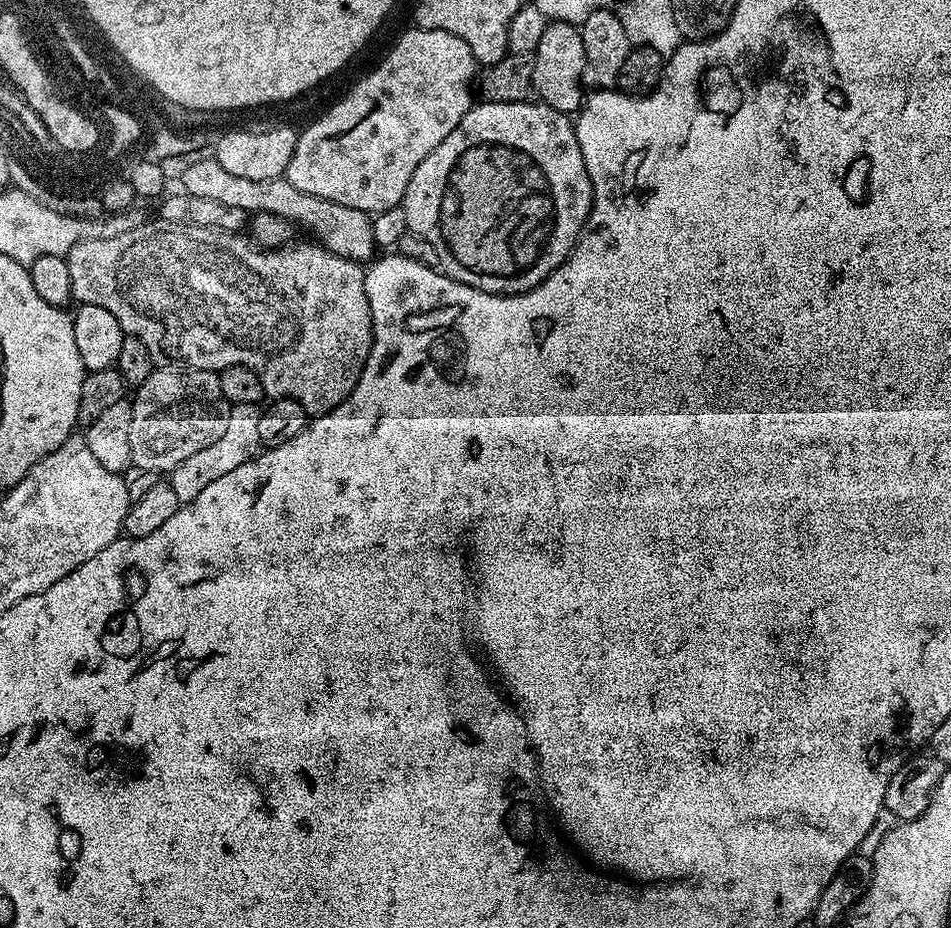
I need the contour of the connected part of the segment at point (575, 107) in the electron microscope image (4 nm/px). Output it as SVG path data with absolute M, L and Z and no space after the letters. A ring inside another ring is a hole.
M565 20L545 23L542 42L538 42L532 56L532 65L534 66L532 91L538 97L539 103L565 114L579 112L586 95L586 88L582 83L586 66L586 50L580 37L579 27L575 24L567 24Z

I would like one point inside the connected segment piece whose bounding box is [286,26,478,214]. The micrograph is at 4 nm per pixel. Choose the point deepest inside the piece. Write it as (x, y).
(361, 153)

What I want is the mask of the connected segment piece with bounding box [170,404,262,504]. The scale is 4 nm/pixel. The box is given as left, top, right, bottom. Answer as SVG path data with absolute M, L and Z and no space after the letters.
M233 404L230 410L230 426L226 426L226 434L218 438L218 442L206 446L206 450L198 450L198 454L190 454L186 462L182 462L177 468L173 468L170 473L170 483L174 494L178 494L181 504L188 504L210 482L230 474L230 470L242 466L242 462L250 462L261 451L262 445L258 438L258 418L261 409L254 404Z

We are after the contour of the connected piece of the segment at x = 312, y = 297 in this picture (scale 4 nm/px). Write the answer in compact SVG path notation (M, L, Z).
M140 222L128 232L106 236L103 240L83 240L81 244L70 249L66 259L70 268L72 300L77 305L106 306L106 310L110 310L110 314L118 318L125 334L142 338L142 343L146 345L146 350L150 350L153 358L165 356L168 360L176 360L181 356L188 363L185 365L189 369L217 374L226 366L246 366L254 370L258 378L262 378L265 397L288 396L304 407L309 417L315 418L323 412L334 410L334 406L338 406L350 395L362 374L372 345L372 315L364 285L365 269L357 261L342 258L316 242L292 242L283 248L261 248L244 234L199 228L196 225L155 223Z

